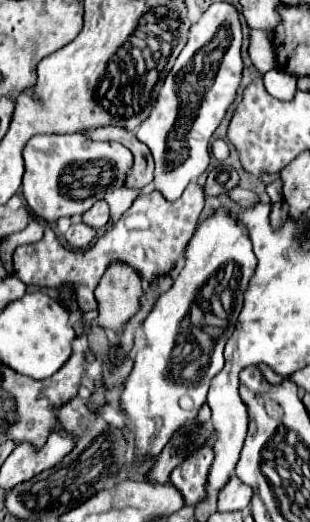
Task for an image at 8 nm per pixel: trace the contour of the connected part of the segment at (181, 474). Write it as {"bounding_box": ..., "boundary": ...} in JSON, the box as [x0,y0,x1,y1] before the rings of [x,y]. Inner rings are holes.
{"bounding_box":[170,447,212,505],"boundary":[[[202,447],[202,451],[196,451],[172,471],[170,483],[180,491],[186,505],[196,505],[206,497],[206,475],[210,471],[212,461],[212,449]]]}

